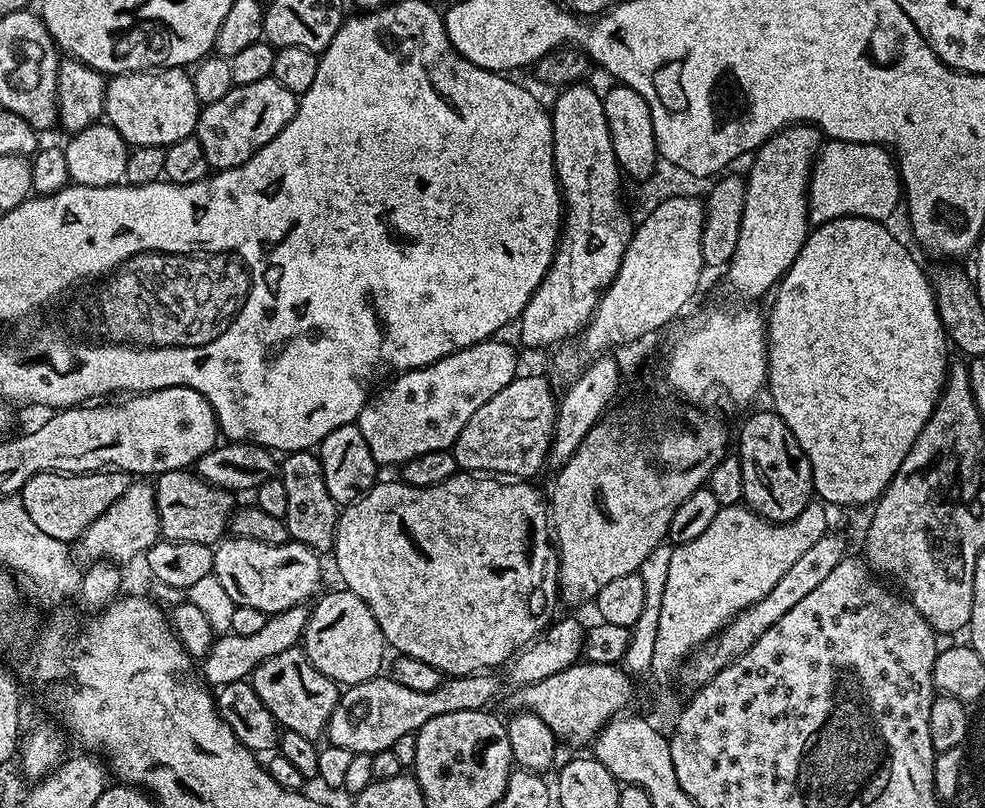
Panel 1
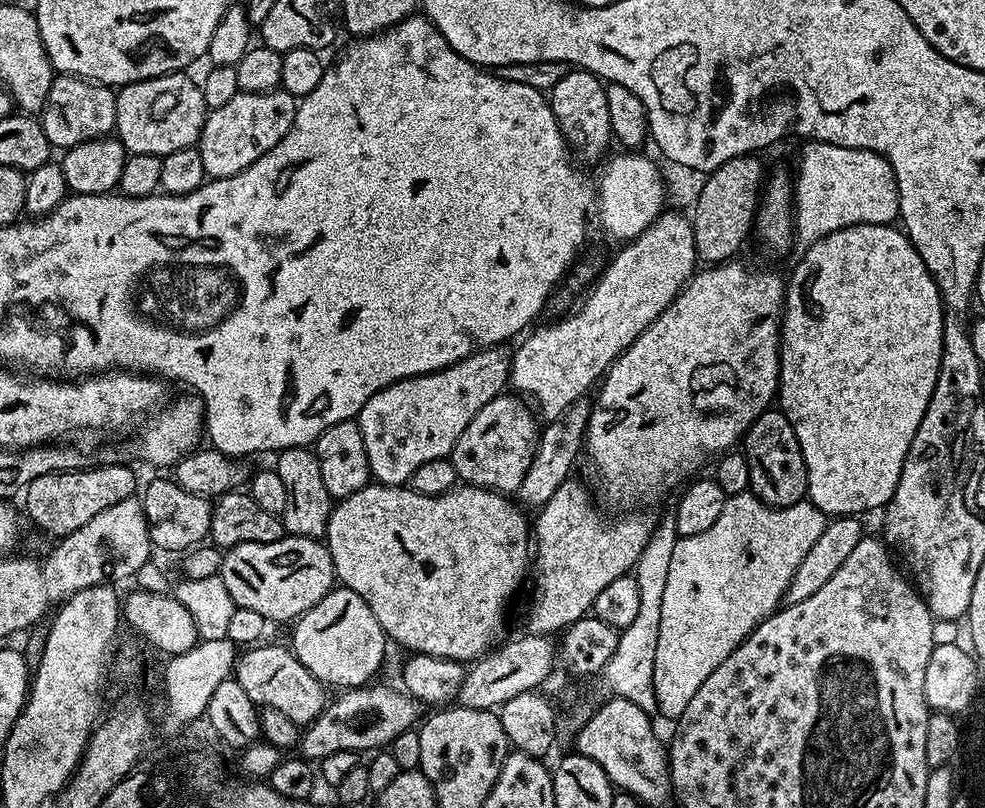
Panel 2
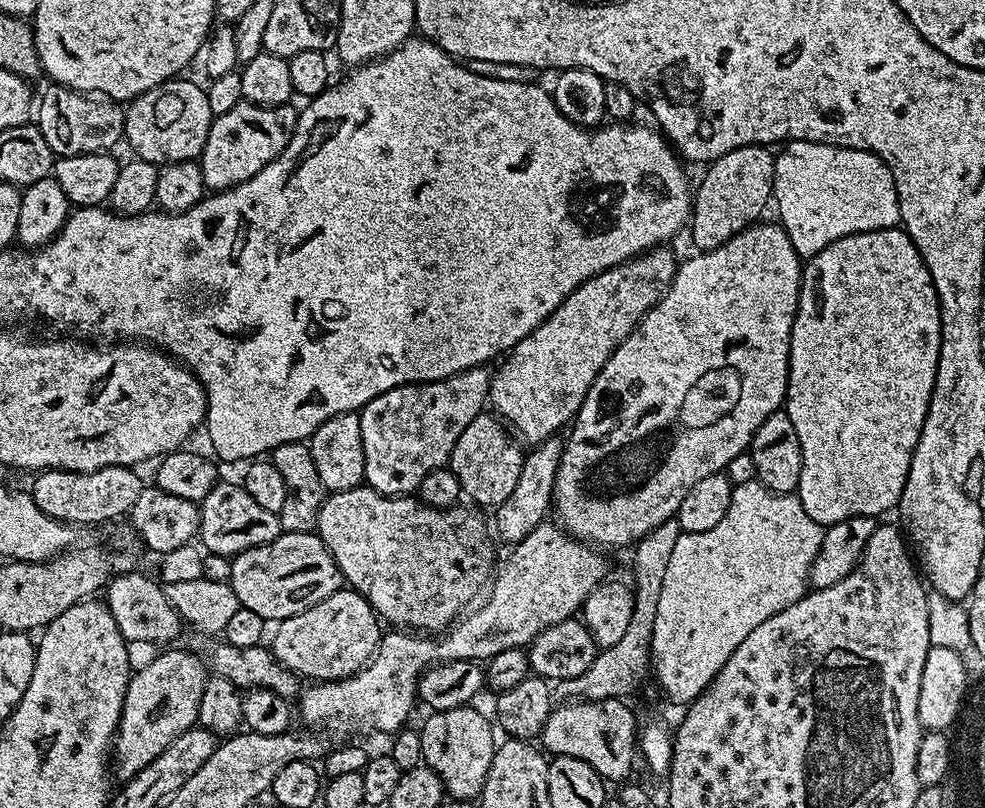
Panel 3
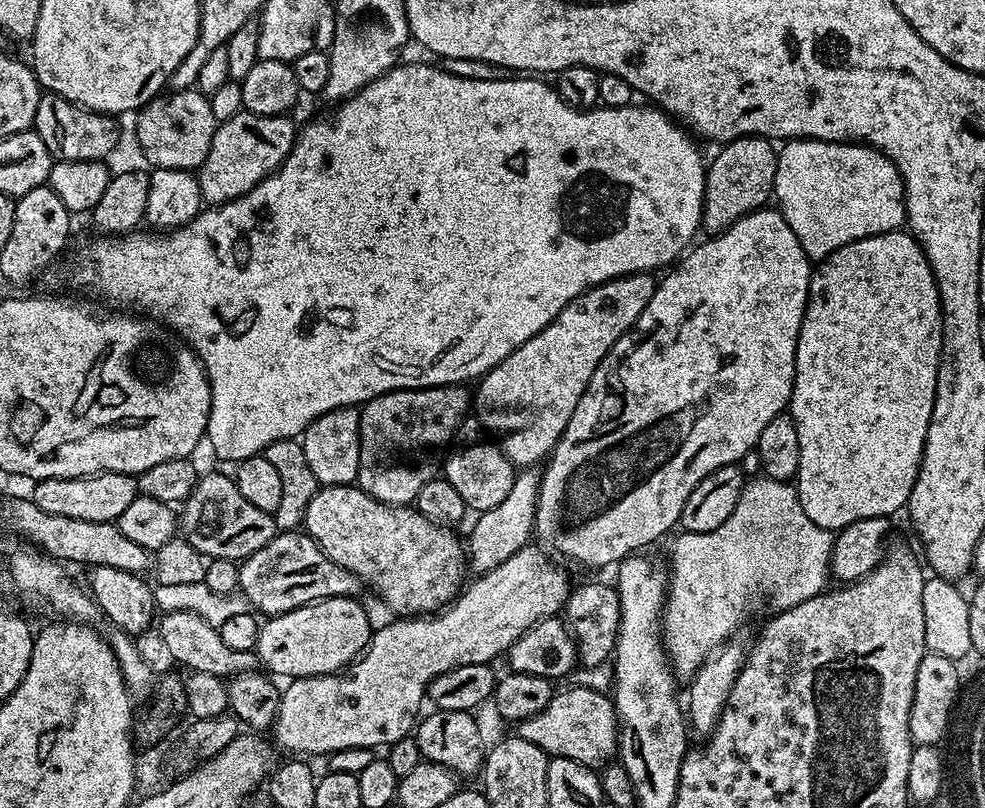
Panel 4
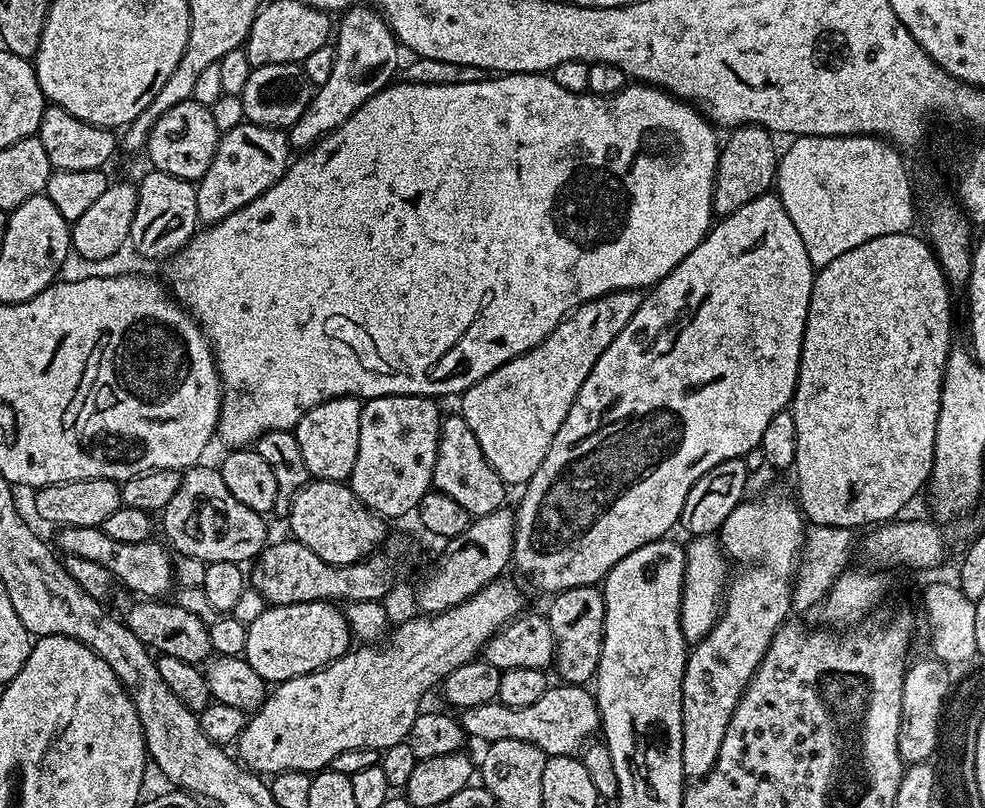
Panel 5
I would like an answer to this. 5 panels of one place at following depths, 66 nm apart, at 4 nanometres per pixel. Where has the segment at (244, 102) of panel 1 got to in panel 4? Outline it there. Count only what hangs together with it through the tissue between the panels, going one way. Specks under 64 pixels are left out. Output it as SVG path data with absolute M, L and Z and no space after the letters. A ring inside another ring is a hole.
M240 111L234 118L217 123L216 133L210 142L210 154L198 169L200 199L205 205L219 206L254 190L265 176L275 172L290 154L298 135L291 115L263 116Z

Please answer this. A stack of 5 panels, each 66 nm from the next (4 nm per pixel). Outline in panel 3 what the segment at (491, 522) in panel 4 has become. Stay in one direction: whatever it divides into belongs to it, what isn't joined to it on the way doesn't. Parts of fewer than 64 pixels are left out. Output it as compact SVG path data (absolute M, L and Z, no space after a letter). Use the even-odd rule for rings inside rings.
M559 435L551 436L535 445L525 455L522 462L522 474L518 474L518 482L514 485L514 491L510 493L510 498L506 498L506 502L502 502L499 508L495 509L496 528L494 524L494 532L501 536L508 543L508 546L515 546L526 538L526 534L530 534L530 530L534 530L540 524L545 523L547 514L553 507L552 494L554 492L554 482L558 478L558 466L562 462L562 454L564 453L565 441Z

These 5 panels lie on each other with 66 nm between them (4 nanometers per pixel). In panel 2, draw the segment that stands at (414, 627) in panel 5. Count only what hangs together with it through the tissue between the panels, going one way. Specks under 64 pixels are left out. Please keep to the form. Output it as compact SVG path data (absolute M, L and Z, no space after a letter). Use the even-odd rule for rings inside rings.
M570 478L554 490L554 498L546 502L539 509L540 521L534 524L534 540L540 545L534 548L534 564L540 569L536 572L536 597L528 608L527 631L533 636L548 636L563 633L568 625L578 622L593 611L598 594L606 590L614 578L622 578L633 571L639 560L639 555L645 549L647 540L652 536L653 521L648 521L644 514L624 514L621 520L603 520L600 517L601 509L594 503L589 489Z

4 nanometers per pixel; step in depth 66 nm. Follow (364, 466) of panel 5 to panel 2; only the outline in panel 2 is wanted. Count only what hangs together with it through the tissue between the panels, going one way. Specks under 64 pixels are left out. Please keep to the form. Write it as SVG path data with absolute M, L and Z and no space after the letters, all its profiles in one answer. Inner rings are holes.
M504 346L482 348L462 358L456 364L425 376L411 376L393 384L387 384L374 393L362 406L358 423L362 430L362 442L366 442L366 458L372 471L371 479L378 484L404 486L411 481L414 470L426 462L451 457L456 440L470 426L474 414L486 406L495 396L509 387L512 374L512 352Z

